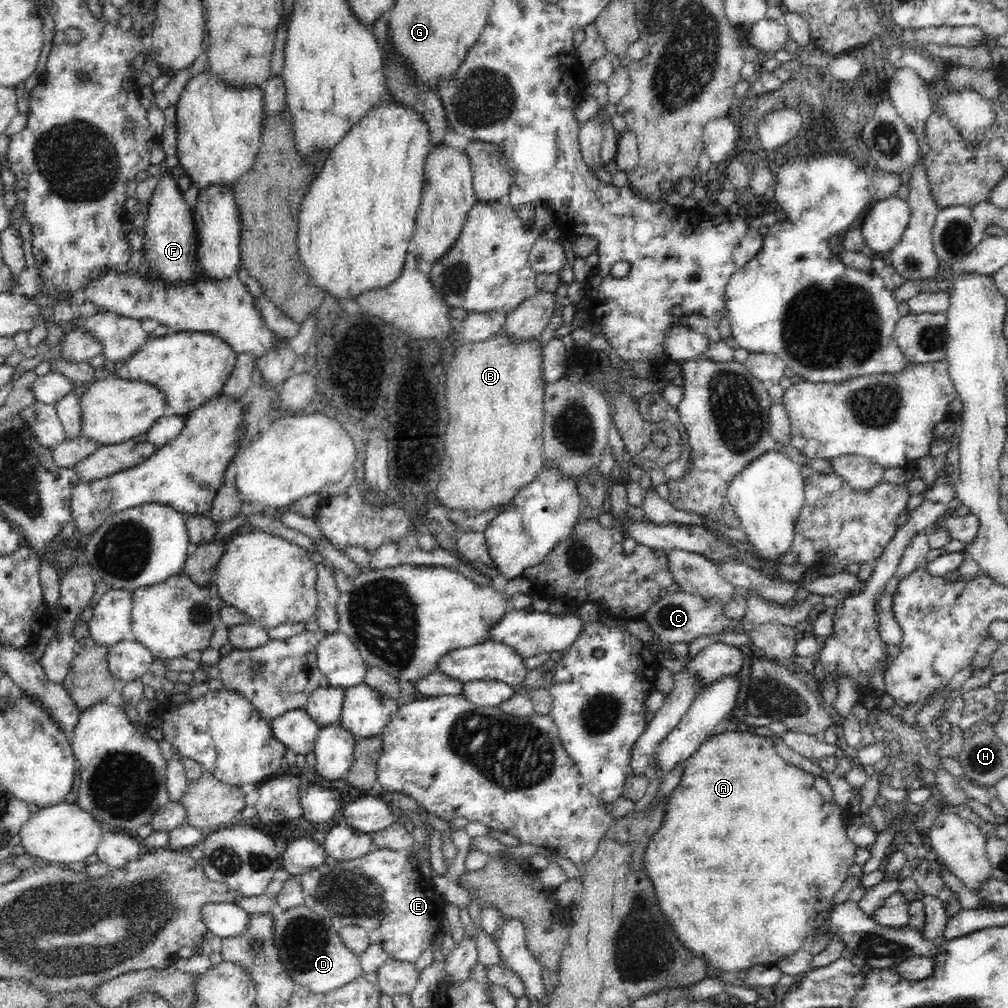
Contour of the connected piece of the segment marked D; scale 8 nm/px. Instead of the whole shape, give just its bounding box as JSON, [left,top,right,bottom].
[274,904,363,994]

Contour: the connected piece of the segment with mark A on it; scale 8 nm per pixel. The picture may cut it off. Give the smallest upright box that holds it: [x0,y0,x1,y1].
[643,732,858,970]

